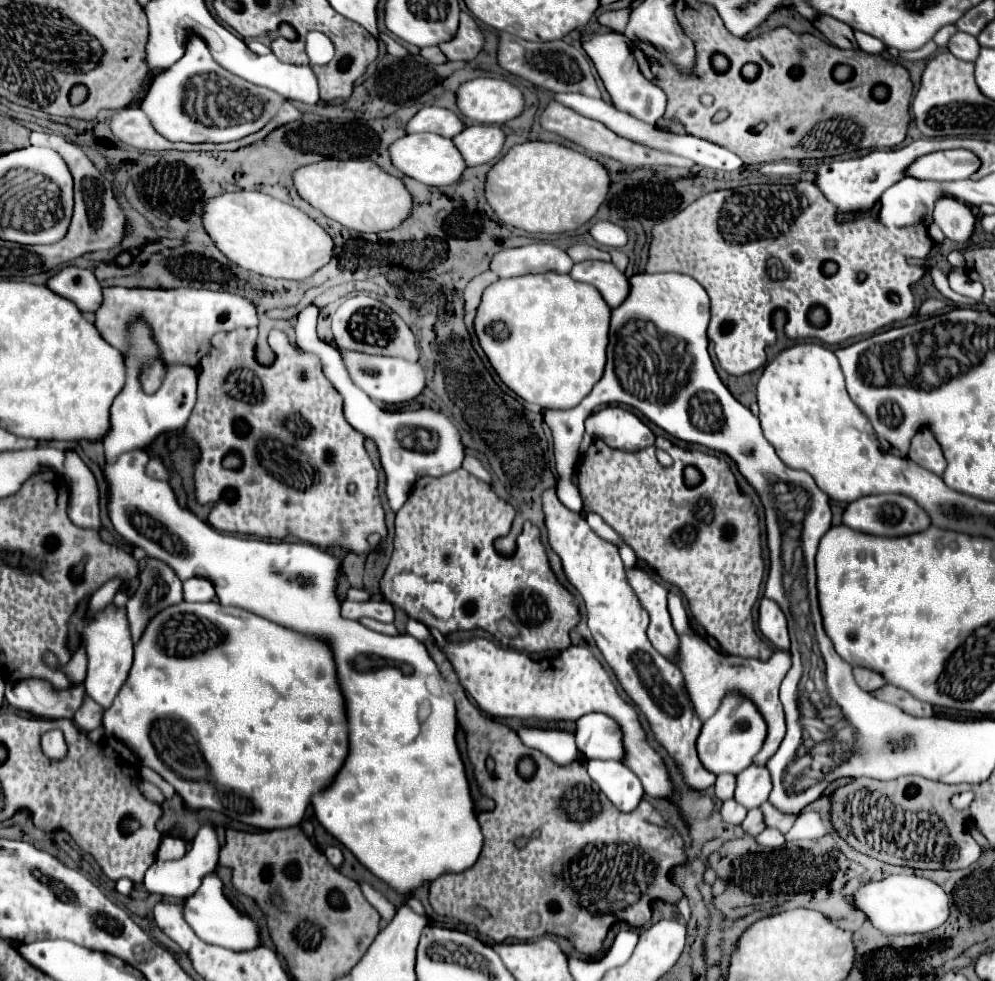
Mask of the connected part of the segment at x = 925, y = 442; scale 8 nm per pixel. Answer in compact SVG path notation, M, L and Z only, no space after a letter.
M921 429L913 439L911 439L911 447L907 457L911 461L915 461L917 465L933 471L935 475L941 475L945 471L945 457L941 453L941 447L937 445L937 441L933 439L931 431Z

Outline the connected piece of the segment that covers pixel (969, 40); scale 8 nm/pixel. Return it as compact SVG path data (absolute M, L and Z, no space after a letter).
M955 33L951 39L949 39L949 45L947 45L949 51L953 51L953 55L961 61L975 61L977 55L979 55L979 43L973 35L969 33Z

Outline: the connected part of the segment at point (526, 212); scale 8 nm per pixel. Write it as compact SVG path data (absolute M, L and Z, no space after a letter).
M527 141L513 145L487 173L485 199L505 225L527 233L565 233L587 223L605 201L609 173L585 153L559 143Z

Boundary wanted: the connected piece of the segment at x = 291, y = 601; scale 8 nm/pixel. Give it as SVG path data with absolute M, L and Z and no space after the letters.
M135 449L121 455L115 465L105 469L111 489L107 511L115 531L135 547L141 547L149 557L165 561L181 581L185 581L185 577L205 577L213 587L217 583L215 589L221 605L247 609L281 627L329 643L337 665L337 683L341 685L339 689L345 699L349 755L333 783L311 799L317 821L343 843L361 865L393 885L399 893L407 893L443 873L461 873L469 869L481 853L483 835L473 815L469 783L455 743L457 721L453 695L443 689L437 665L429 657L425 645L411 635L389 637L369 631L359 621L345 619L337 597L343 561L327 549L311 543L271 543L217 533L211 525L177 505L167 481L145 475L147 461L149 455L143 449Z

